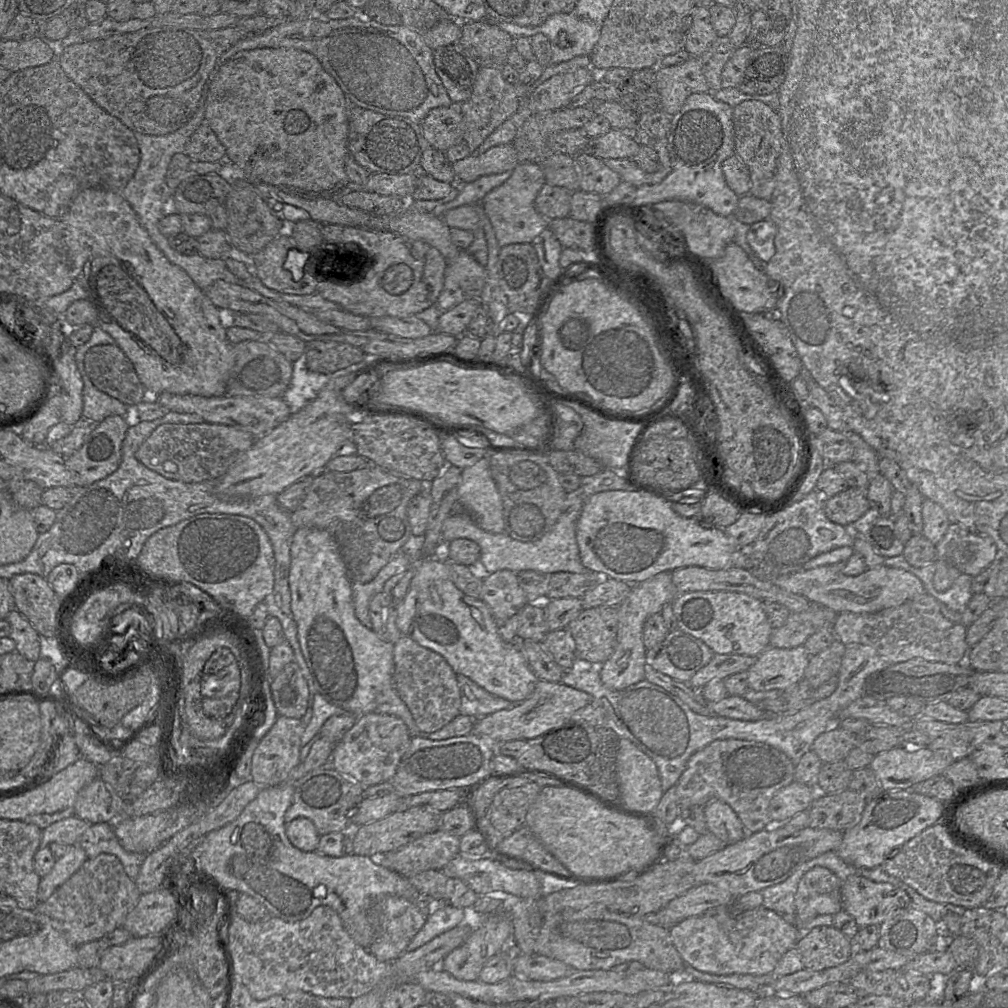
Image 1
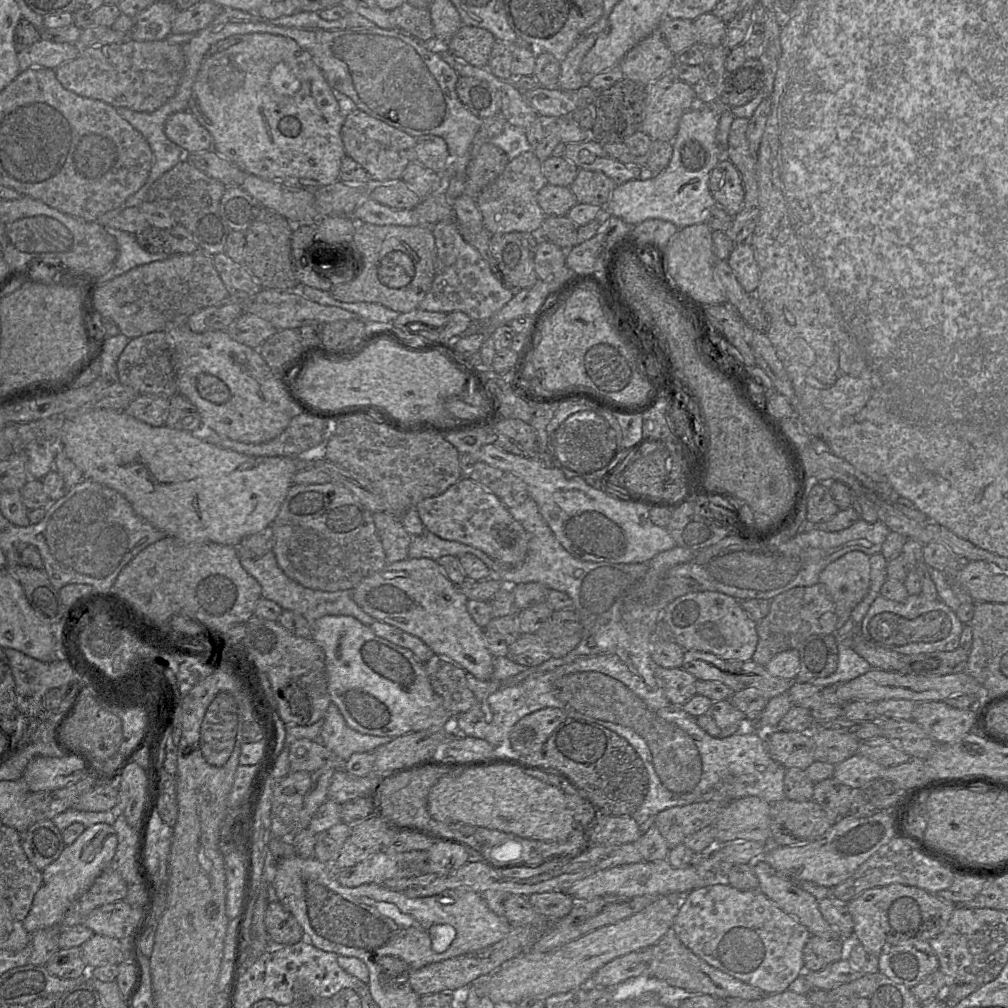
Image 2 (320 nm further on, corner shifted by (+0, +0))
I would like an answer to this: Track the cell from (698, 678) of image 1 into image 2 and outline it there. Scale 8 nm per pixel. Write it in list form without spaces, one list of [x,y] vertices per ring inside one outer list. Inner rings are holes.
[[[655,666],[655,679],[665,697],[673,704],[683,706],[697,694],[697,678],[682,668]]]

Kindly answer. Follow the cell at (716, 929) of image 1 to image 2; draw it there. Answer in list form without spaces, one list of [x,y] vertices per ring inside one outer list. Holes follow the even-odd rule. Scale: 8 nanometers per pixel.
[[[725,881],[697,887],[684,895],[672,931],[688,949],[709,965],[759,988],[766,995],[783,993],[798,976],[805,973],[803,950],[812,936],[805,926],[759,890],[740,891]]]

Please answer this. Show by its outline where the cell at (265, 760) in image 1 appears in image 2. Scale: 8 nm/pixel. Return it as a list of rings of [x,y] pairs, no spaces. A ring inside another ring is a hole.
[[[298,739],[289,746],[290,772],[312,773],[323,767],[335,754],[310,739]]]

